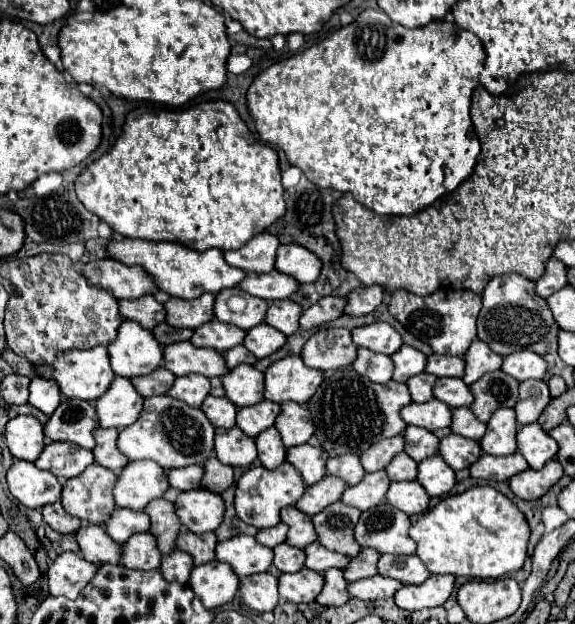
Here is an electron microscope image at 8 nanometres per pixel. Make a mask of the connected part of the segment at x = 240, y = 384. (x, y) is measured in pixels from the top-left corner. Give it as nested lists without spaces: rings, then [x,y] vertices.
[[[237,365],[221,377],[225,397],[237,407],[255,405],[263,401],[263,373],[253,365]]]

